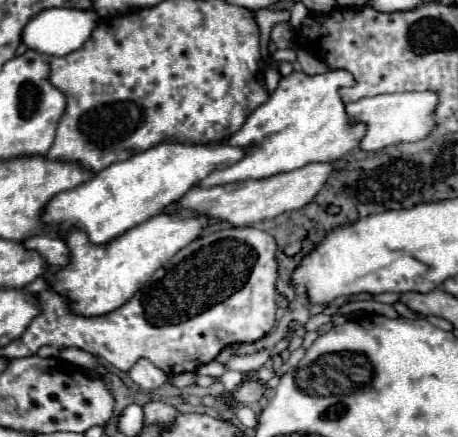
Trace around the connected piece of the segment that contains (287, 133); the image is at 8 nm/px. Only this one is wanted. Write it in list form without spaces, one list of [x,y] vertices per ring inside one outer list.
[[[295,69],[291,75],[281,77],[279,87],[275,89],[275,93],[271,93],[269,101],[249,115],[249,119],[245,121],[241,131],[237,131],[237,135],[229,137],[229,143],[233,145],[257,143],[257,147],[253,147],[249,155],[245,155],[245,159],[241,159],[233,167],[213,171],[213,175],[205,177],[197,185],[213,187],[245,179],[265,179],[269,175],[299,169],[307,163],[341,159],[361,143],[367,131],[365,123],[351,121],[351,117],[345,111],[345,103],[339,95],[339,89],[353,85],[355,79],[345,69],[325,71],[317,75],[307,75]]]

